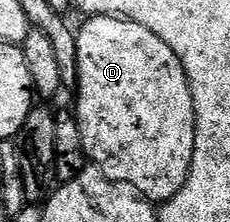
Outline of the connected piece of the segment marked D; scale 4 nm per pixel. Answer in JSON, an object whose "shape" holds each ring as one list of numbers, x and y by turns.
{"shape":[[92,16,82,22,77,28,79,82,73,111,88,161,114,184,128,184,149,201,171,200,189,178,195,149,193,94,185,70,177,54,137,22,121,16]]}

